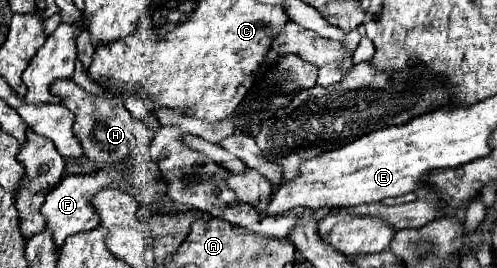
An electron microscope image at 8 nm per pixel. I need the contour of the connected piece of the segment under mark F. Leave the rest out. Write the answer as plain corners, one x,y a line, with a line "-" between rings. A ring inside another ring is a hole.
107,166
107,168
87,172
87,174
67,174
59,180
59,184
47,194
45,204
41,208
47,220
47,228
53,230
53,240
57,246
63,246
69,234
85,232
99,226
99,214
95,212
95,208
91,208
91,196
95,196
95,192
107,186
113,186
117,178
119,178
119,166

